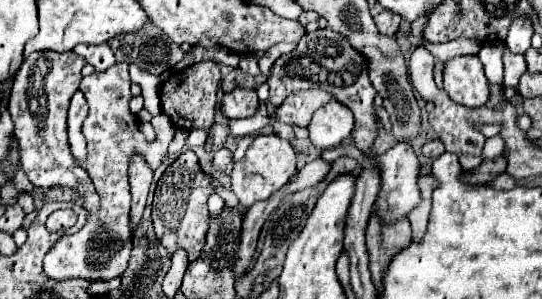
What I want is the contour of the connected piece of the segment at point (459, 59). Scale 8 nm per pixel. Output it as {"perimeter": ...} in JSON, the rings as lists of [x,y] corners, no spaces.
{"perimeter":[[[476,54],[456,56],[444,62],[444,90],[464,106],[476,108],[488,100],[488,80]]]}

